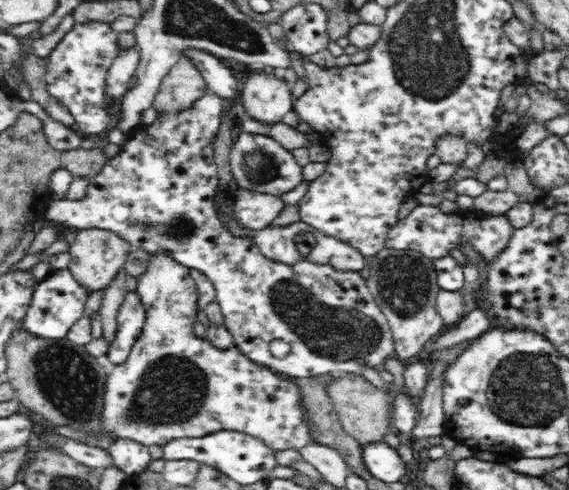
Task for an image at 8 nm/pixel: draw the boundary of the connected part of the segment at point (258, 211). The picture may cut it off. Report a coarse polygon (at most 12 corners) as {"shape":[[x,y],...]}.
{"shape":[[238,187],[233,218],[266,229],[284,209],[280,196]]}

